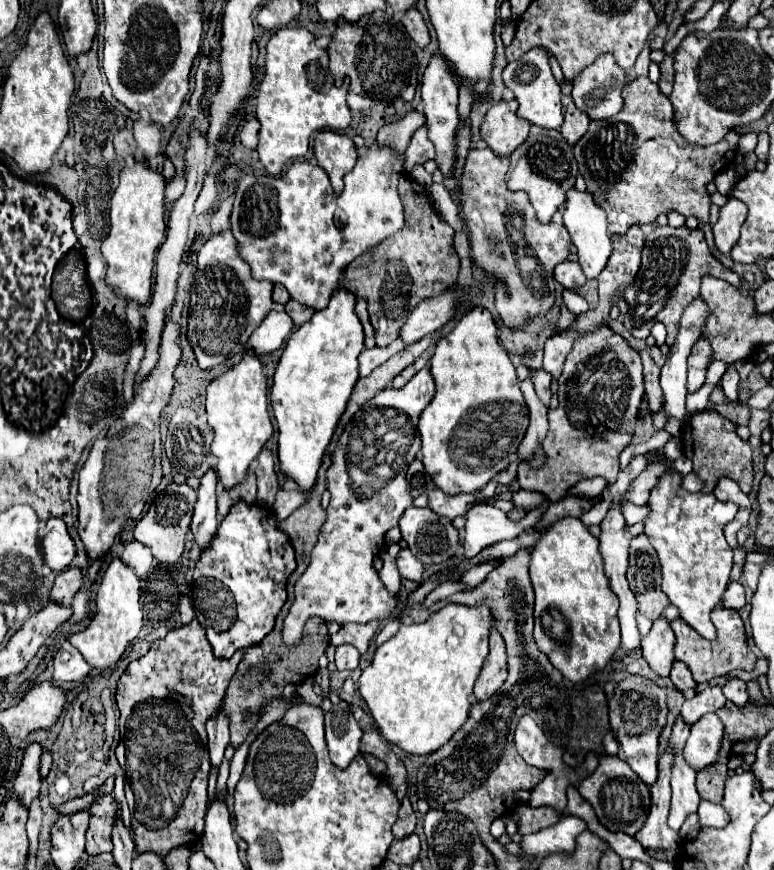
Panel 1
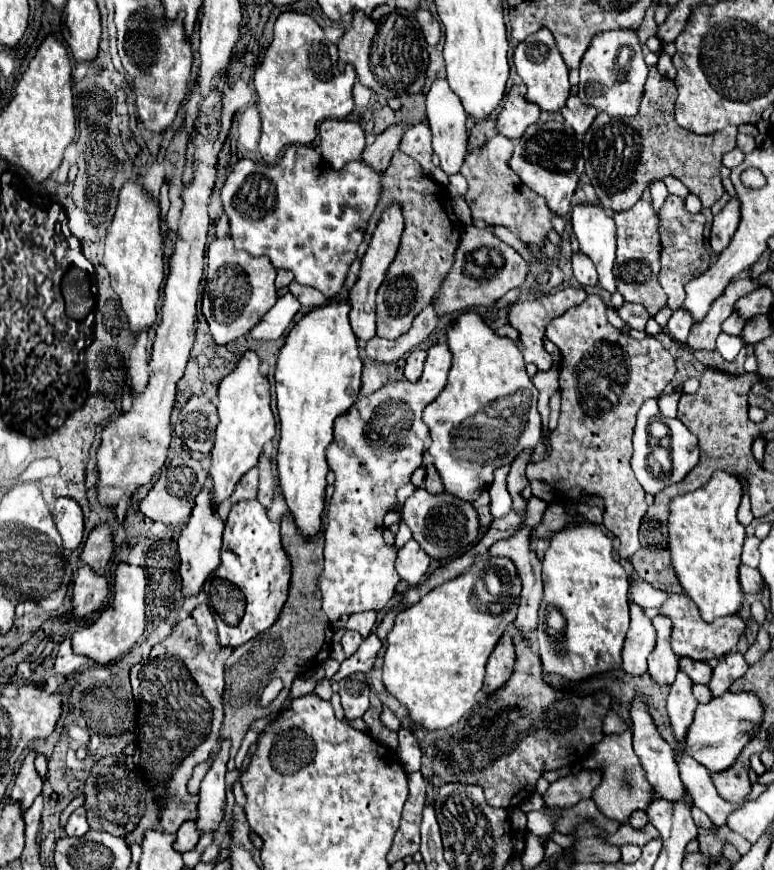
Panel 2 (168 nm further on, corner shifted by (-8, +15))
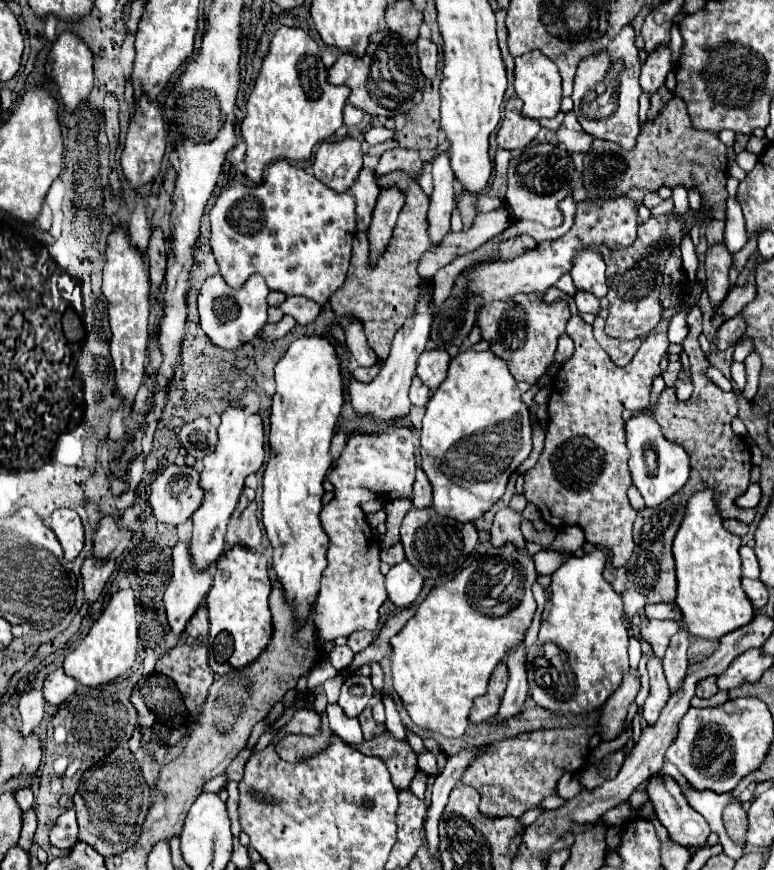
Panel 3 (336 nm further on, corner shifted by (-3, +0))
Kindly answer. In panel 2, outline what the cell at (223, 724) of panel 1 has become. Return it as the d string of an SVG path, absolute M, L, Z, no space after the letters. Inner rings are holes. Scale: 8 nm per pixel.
M223 739L219 745L219 751L215 753L215 759L211 763L211 769L207 771L205 779L201 781L199 789L199 819L197 827L201 831L217 829L223 819L223 805L225 805L225 763L229 761L231 741Z

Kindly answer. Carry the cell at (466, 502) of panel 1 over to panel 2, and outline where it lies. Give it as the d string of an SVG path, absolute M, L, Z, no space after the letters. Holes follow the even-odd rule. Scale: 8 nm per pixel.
M425 459L425 469L427 469L427 477L425 477L425 489L429 493L445 493L445 487L443 487L443 481L437 473L437 469L433 467L433 463L429 459Z

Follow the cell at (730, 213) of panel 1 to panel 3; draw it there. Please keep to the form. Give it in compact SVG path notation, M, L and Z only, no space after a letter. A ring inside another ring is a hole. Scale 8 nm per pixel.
M716 244L706 252L706 292L714 308L722 304L730 290L728 270L732 266L732 256L724 244Z

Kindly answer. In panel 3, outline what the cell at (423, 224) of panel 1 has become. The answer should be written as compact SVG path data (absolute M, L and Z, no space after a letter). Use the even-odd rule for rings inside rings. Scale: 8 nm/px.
M392 172L390 176L384 176L380 180L380 186L392 182L398 182L406 190L406 204L400 210L386 252L378 258L376 264L370 264L369 241L365 246L352 245L348 276L344 284L338 288L338 292L334 292L334 296L330 298L332 310L336 312L338 318L346 314L348 318L362 322L366 340L382 362L390 354L394 332L398 332L406 316L414 312L414 300L418 300L418 288L422 288L422 276L416 272L418 260L424 252L430 250L430 242L426 240L426 208L430 204L430 198L422 192L422 188L416 182L408 178L406 172Z

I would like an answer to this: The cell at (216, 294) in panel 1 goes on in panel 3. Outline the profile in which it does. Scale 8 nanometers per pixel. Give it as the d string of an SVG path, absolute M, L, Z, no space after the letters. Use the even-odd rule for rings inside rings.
M220 274L208 278L198 294L198 312L200 312L200 326L206 332L206 336L224 350L236 350L244 342L252 340L256 332L266 324L266 296L268 296L266 282L262 276L254 274L252 280L248 280L242 288L234 290L230 288Z

